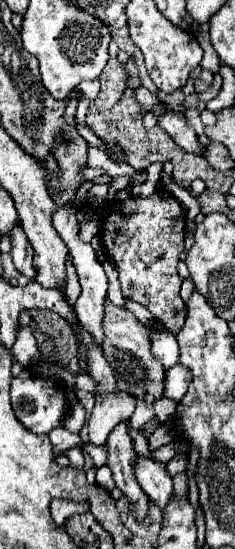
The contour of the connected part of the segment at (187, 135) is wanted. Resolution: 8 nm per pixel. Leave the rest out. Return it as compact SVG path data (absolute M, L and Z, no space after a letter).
M163 103L155 105L153 113L159 115L159 127L163 127L181 149L185 149L187 153L199 155L199 157L205 155L205 145L199 143L197 133L193 131L193 127L187 123L187 119L181 113L179 115L165 113L165 105Z

